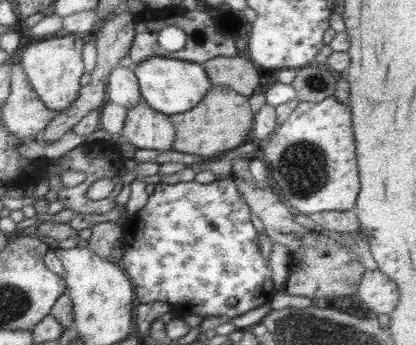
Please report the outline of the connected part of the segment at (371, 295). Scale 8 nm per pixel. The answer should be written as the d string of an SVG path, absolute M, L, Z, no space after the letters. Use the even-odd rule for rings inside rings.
M366 269L360 281L357 296L369 314L378 316L392 313L396 302L399 302L400 293L397 284L380 269Z

